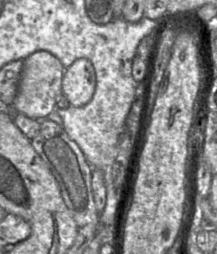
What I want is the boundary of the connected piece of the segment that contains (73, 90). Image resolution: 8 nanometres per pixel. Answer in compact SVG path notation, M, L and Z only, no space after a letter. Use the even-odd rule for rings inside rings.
M86 58L77 59L65 69L62 80L62 94L74 107L83 107L92 99L96 89L96 73Z

